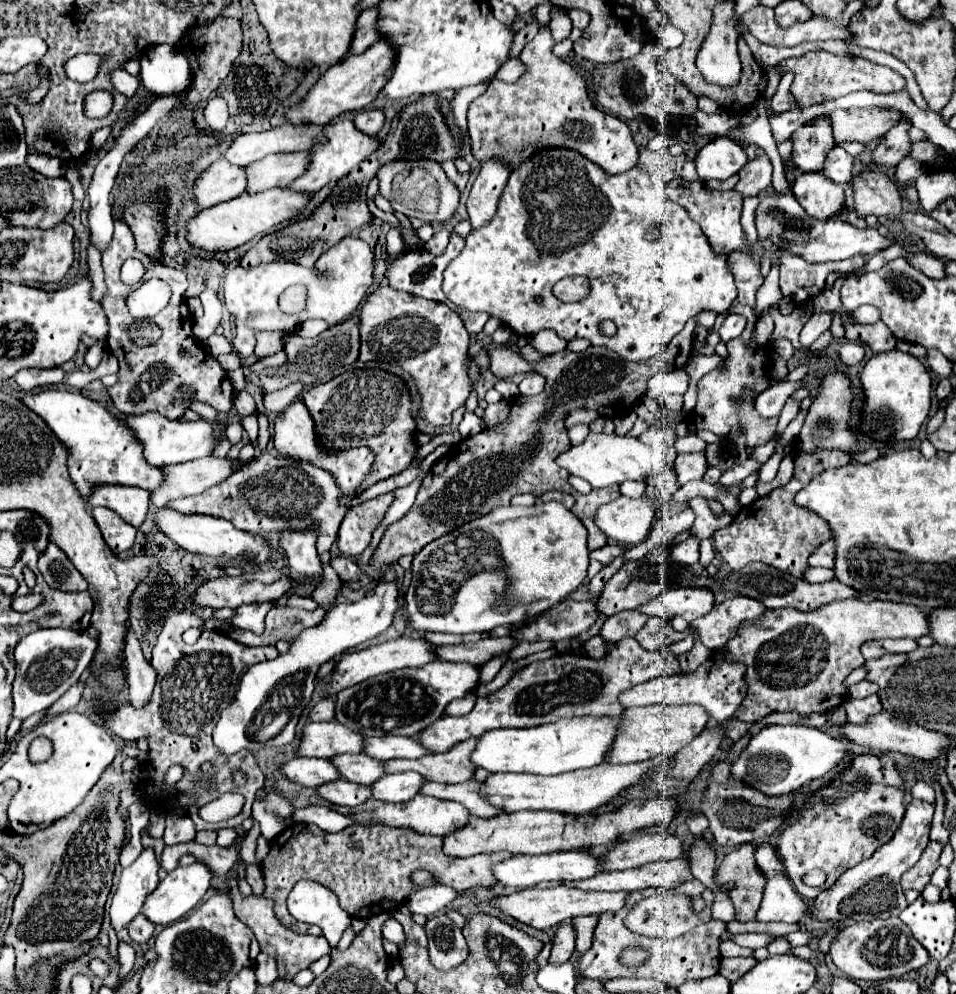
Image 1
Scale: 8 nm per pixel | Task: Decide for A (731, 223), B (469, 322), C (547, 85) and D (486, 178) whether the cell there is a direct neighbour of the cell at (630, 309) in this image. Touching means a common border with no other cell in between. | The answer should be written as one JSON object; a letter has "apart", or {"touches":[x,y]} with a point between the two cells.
{"A":{"touches":[699,226]},"B":{"touches":[474,312]},"C":{"touches":[580,155]},"D":{"touches":[497,205]}}

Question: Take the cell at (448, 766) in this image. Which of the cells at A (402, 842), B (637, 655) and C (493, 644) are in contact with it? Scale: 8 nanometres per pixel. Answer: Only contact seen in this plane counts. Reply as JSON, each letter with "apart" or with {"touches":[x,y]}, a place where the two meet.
{"A":"apart","B":{"touches":[453,745]},"C":"apart"}

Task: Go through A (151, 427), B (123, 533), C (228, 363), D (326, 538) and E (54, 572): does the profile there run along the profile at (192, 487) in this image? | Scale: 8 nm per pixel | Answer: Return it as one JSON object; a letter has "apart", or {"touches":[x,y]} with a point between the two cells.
{"A":{"touches":[185,461]},"B":"apart","C":"apart","D":{"touches":[207,487]},"E":"apart"}

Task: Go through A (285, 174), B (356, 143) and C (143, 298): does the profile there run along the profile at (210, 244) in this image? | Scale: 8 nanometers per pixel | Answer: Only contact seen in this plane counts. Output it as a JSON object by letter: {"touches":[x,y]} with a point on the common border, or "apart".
{"A":{"touches":[267,189]},"B":{"touches":[297,191]},"C":"apart"}

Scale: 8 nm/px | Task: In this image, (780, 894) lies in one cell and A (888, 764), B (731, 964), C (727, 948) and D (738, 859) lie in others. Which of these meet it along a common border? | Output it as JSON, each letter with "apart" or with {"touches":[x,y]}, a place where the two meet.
{"A":{"touches":[797,891]},"B":"apart","C":"apart","D":{"touches":[763,878]}}

